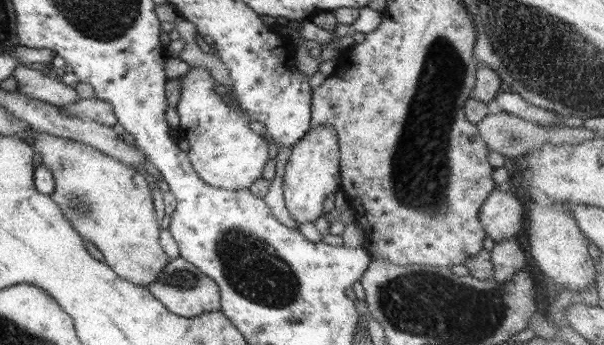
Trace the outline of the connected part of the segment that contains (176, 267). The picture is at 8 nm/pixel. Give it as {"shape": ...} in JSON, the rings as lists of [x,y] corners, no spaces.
{"shape":[[[181,257],[171,260],[160,271],[157,281],[146,288],[169,312],[181,318],[192,319],[203,313],[221,311],[221,296],[217,284]]]}

